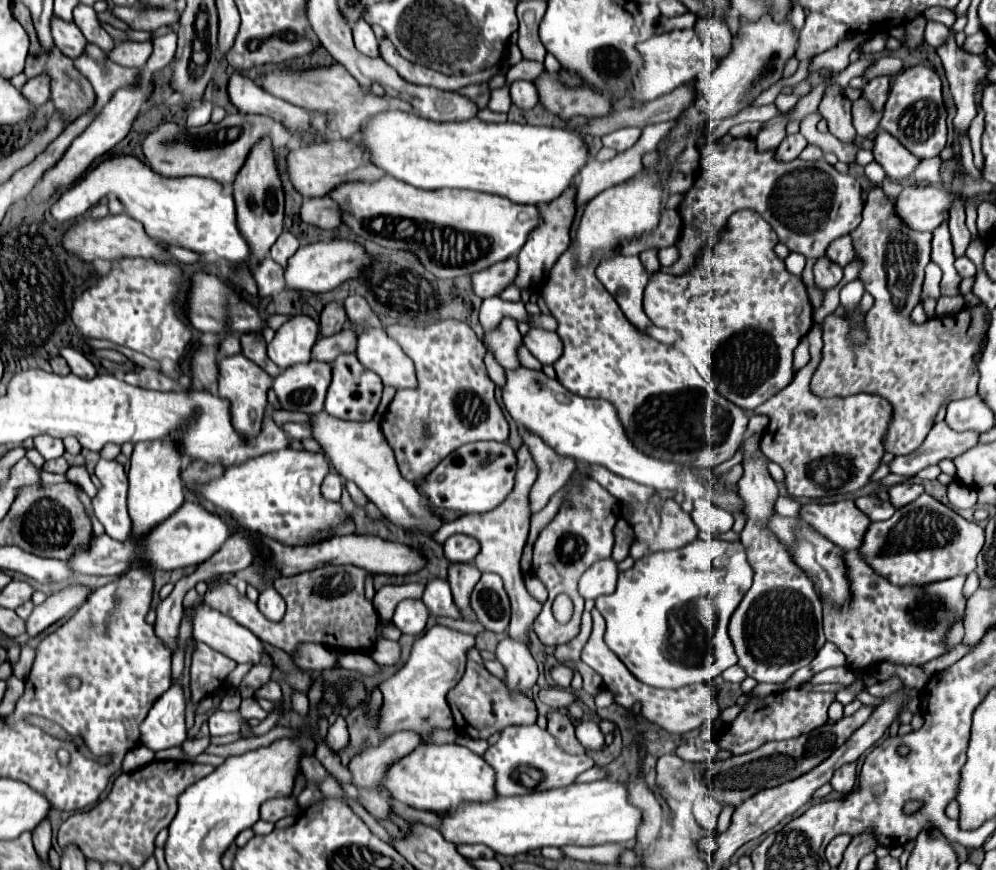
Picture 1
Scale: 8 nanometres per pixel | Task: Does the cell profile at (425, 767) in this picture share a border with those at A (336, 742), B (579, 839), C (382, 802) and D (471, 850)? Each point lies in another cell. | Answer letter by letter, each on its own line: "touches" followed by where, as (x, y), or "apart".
A: apart
B: touches (468, 800)
C: touches (391, 764)
D: apart

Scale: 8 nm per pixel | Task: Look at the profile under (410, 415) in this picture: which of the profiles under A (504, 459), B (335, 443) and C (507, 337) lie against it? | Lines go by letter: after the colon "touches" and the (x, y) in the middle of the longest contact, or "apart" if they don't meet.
A: touches (461, 446)
B: touches (394, 455)
C: touches (484, 344)

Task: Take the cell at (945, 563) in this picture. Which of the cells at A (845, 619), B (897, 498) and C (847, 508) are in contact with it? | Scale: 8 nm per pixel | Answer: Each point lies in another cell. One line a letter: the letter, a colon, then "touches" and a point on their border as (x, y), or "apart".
A: touches (907, 584)
B: touches (910, 501)
C: touches (864, 534)

